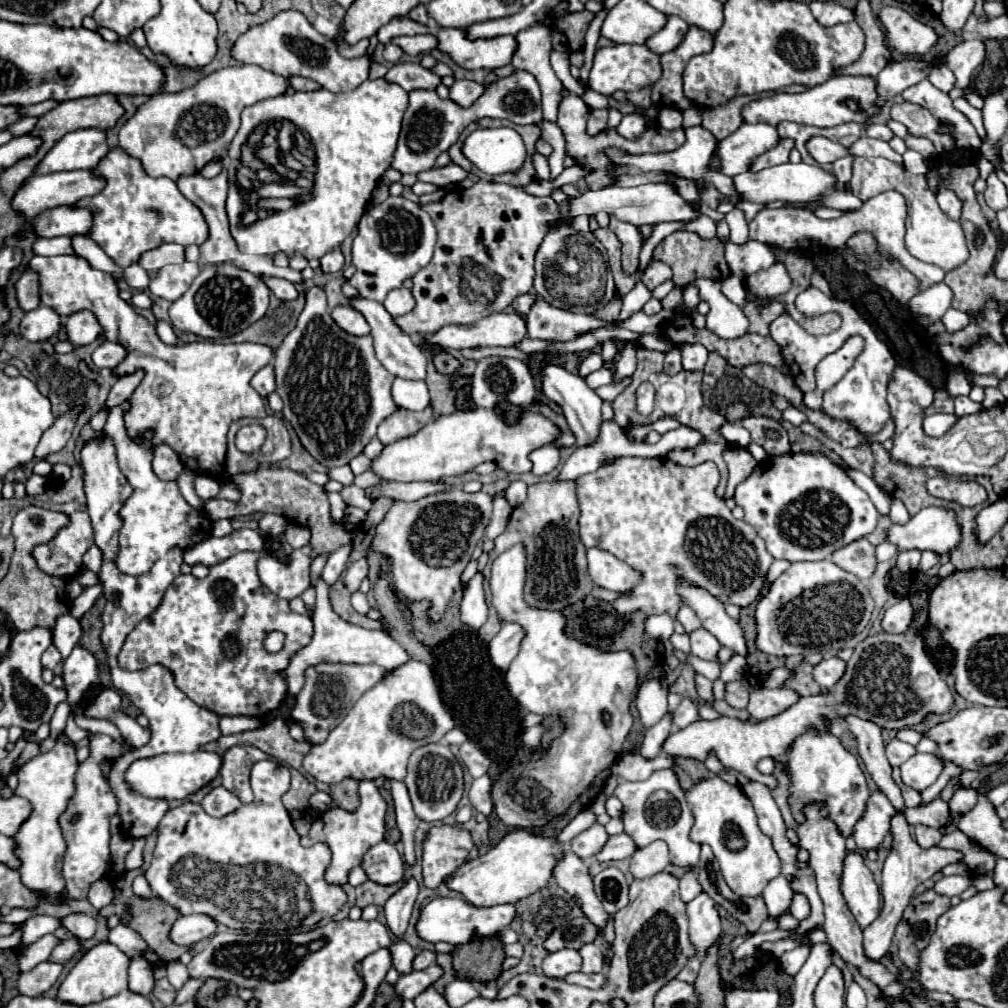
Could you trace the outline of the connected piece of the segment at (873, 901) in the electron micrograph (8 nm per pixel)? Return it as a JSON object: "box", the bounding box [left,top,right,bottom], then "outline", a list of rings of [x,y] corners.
{"box":[841,852,881,930],"outline":[[[847,852],[841,888],[859,928],[865,930],[881,912],[881,896],[879,886],[859,852]]]}

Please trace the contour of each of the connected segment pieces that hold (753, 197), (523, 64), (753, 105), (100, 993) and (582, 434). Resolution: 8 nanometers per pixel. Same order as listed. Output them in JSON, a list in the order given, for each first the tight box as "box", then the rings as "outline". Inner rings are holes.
[{"box":[733,162,835,204],"outline":[[[805,162],[799,164],[779,164],[779,166],[771,166],[759,172],[743,172],[733,176],[733,184],[735,190],[739,192],[741,200],[749,200],[755,204],[769,204],[769,202],[809,202],[809,200],[817,200],[823,194],[835,190],[835,176],[831,176],[829,172],[823,172],[817,166],[809,166]]]},{"box":[513,26,565,122],"outline":[[[531,26],[527,28],[527,32],[519,32],[517,40],[519,40],[519,48],[515,52],[513,64],[515,68],[527,70],[537,78],[543,94],[543,118],[555,122],[565,86],[559,82],[559,78],[555,76],[549,64],[549,54],[553,52],[551,30]]]},{"box":[741,76,879,126],"outline":[[[831,76],[823,84],[817,84],[813,88],[807,88],[799,94],[787,94],[779,92],[767,98],[759,98],[743,106],[741,116],[745,122],[767,122],[771,126],[777,126],[783,120],[797,122],[797,124],[809,124],[809,126],[837,126],[847,120],[859,120],[865,122],[873,118],[879,110],[875,108],[875,80],[865,76]]]},{"box":[59,942,129,1006],"outline":[[[101,942],[99,946],[85,952],[85,956],[71,968],[71,972],[59,986],[59,1000],[75,1006],[87,1006],[111,998],[127,990],[127,970],[129,970],[129,958],[117,946]]]},{"box":[541,362,601,446],"outline":[[[543,362],[543,382],[541,382],[541,390],[543,394],[557,402],[567,418],[569,430],[577,436],[577,446],[579,444],[591,444],[591,440],[595,440],[595,436],[599,436],[599,426],[601,426],[601,398],[587,386],[587,382],[583,378],[579,378],[577,374],[567,372],[563,366],[553,364],[553,362]]]}]

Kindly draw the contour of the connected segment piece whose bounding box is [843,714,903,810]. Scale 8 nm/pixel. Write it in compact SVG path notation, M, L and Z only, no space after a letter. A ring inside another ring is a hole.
M853 714L843 716L843 720L847 722L847 728L851 730L851 734L855 734L855 738L859 742L859 756L863 758L873 782L879 786L879 790L885 792L885 796L891 800L891 804L897 810L901 810L903 798L899 796L899 788L891 778L891 764L887 764L881 728L875 722L863 720Z

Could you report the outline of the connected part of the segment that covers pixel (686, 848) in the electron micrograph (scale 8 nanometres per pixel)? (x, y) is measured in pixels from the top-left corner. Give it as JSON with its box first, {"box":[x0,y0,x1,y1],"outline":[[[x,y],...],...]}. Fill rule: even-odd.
{"box":[613,770,701,870],"outline":[[[655,770],[643,782],[627,782],[619,780],[613,796],[623,802],[623,822],[625,834],[633,838],[637,848],[645,848],[655,840],[665,840],[671,850],[671,864],[691,870],[699,864],[699,850],[701,846],[689,840],[691,828],[691,810],[687,808],[683,790],[679,788],[679,780],[673,770]]]}

